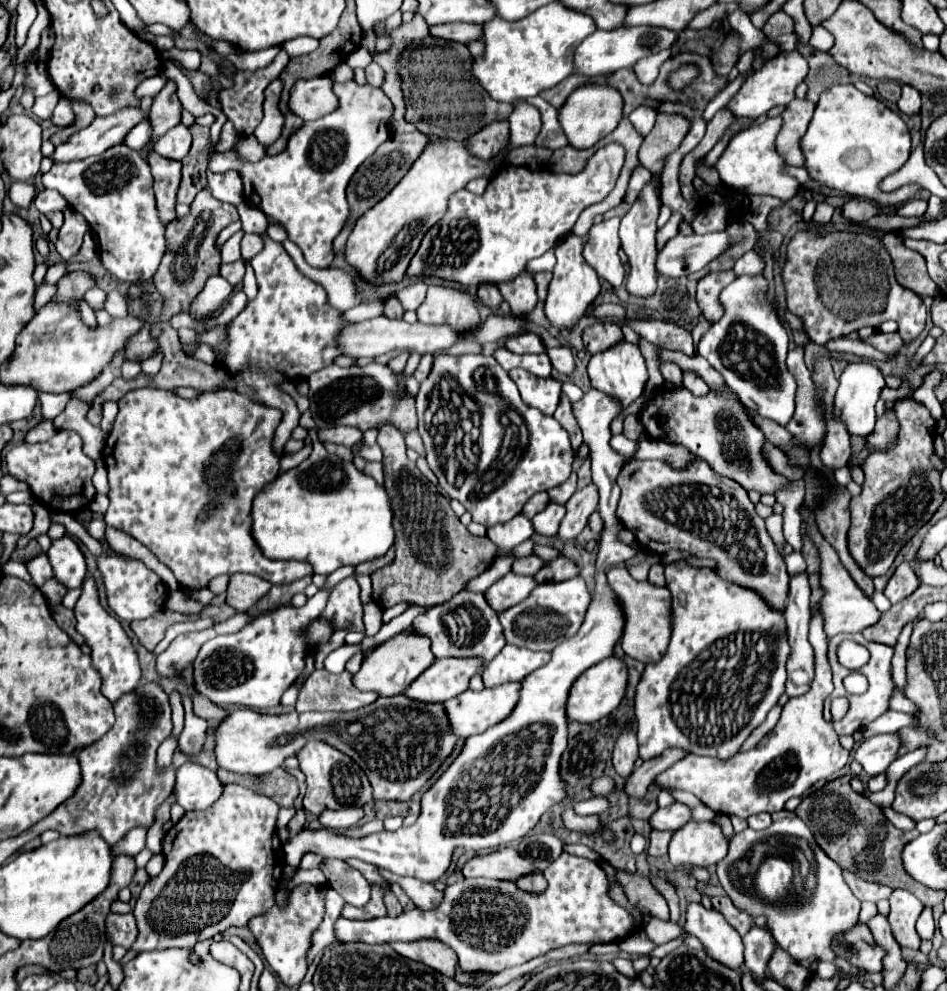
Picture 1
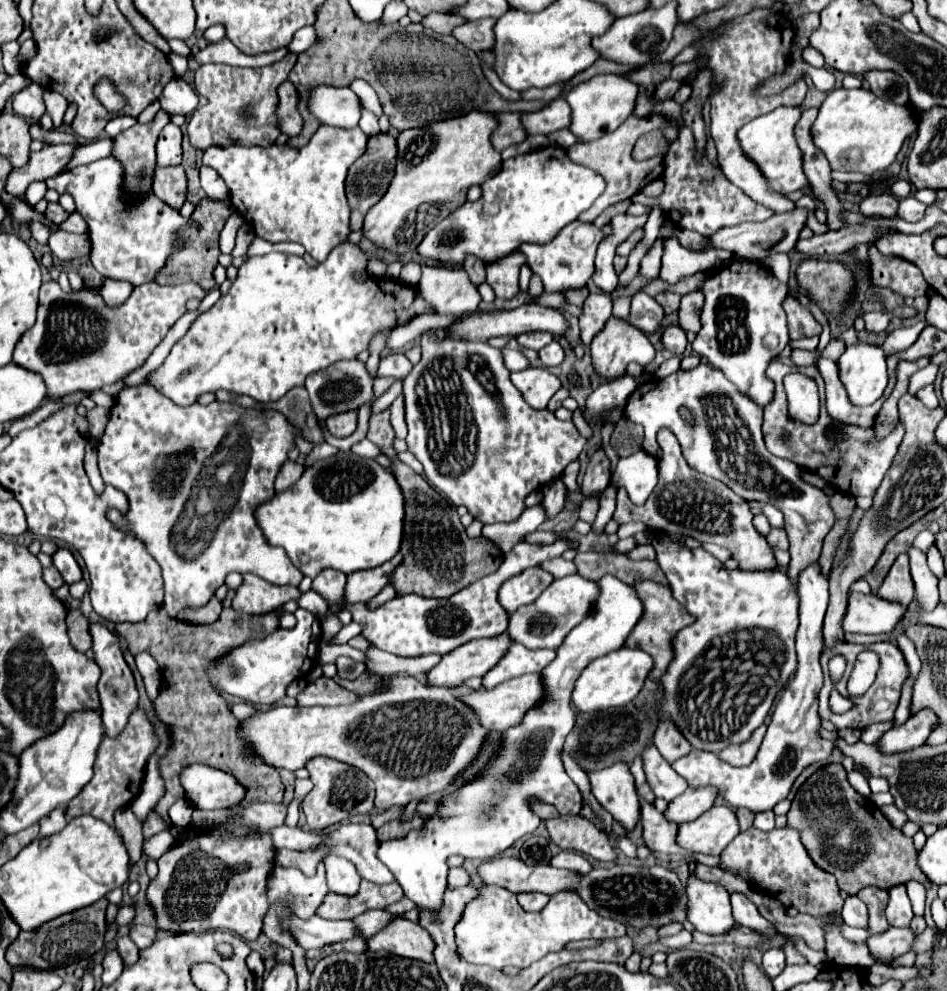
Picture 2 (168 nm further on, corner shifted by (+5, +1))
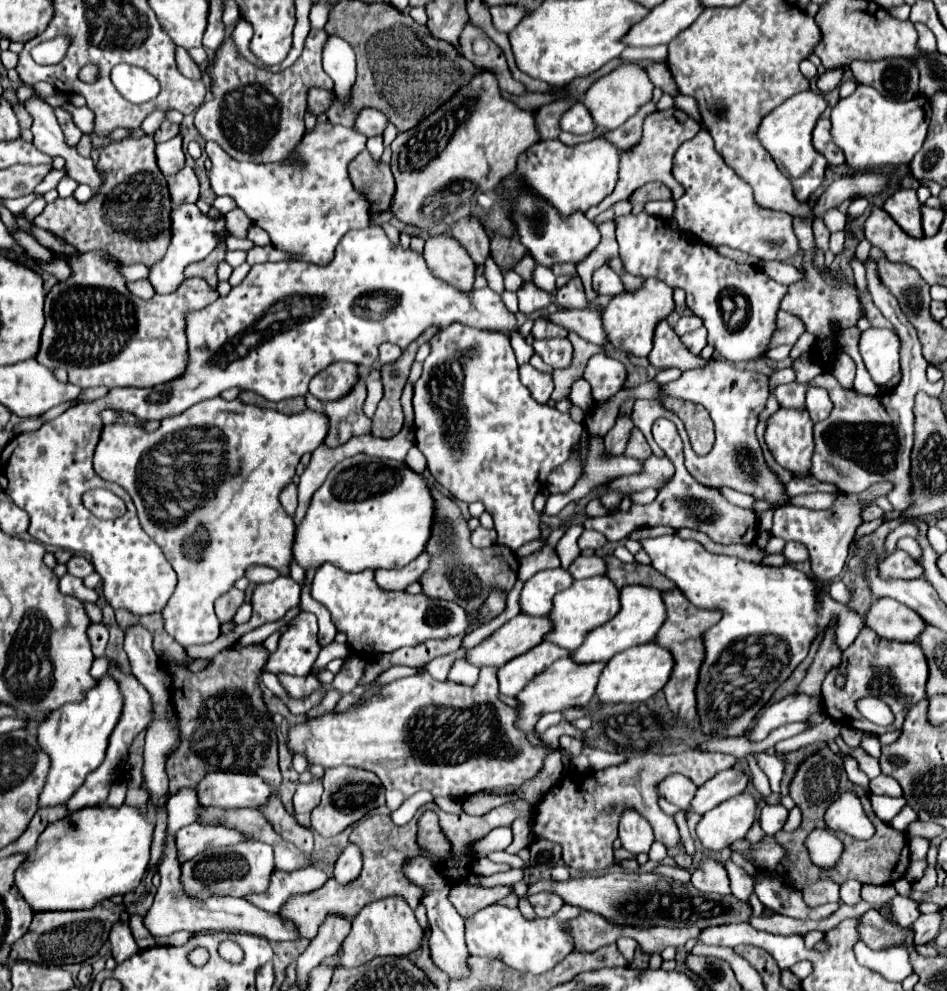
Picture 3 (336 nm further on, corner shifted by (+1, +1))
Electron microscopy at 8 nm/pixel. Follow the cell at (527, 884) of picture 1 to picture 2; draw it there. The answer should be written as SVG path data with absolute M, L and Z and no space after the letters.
M538 892L518 894L518 904L520 904L526 912L540 912L540 910L548 904L548 900L550 900L550 896L538 894Z

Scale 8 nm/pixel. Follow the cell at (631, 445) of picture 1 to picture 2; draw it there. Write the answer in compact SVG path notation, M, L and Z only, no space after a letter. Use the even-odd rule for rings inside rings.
M442 328L426 330L422 334L422 360L404 378L404 398L408 424L406 444L408 450L422 462L424 478L454 506L466 506L468 512L484 524L518 520L520 512L526 508L524 498L558 478L564 468L578 458L587 442L586 438L580 436L572 420L558 420L550 410L534 410L526 404L522 392L510 382L510 370L504 366L502 352L498 348L492 348L488 342L466 342L452 338ZM446 358L450 358L450 368L460 374L462 390L470 406L468 420L456 418L456 406L438 406L438 396L446 386Z

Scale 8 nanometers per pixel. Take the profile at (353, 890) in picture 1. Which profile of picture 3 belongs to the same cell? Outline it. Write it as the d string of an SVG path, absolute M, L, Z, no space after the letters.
M348 844L346 850L340 854L340 858L334 864L334 878L340 884L348 884L358 878L362 870L362 856L360 850L354 844Z

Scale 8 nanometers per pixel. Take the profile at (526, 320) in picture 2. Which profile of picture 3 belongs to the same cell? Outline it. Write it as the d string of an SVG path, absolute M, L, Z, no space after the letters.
M558 310L552 314L544 314L544 320L560 324L568 332L576 332L580 338L602 346L606 342L602 330L602 318L592 310Z

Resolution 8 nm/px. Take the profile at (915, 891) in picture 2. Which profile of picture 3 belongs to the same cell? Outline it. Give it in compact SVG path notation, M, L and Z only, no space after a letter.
M928 858L916 860L916 862L912 862L912 864L908 866L908 874L906 874L904 878L906 878L908 882L916 882L916 880L920 880L920 878L924 876L926 868L928 868Z

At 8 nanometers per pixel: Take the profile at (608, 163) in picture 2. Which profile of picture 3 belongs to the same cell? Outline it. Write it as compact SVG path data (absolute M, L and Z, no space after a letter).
M678 108L656 110L656 112L648 114L644 120L644 130L642 130L640 142L636 146L632 146L630 150L620 152L620 172L618 172L618 182L616 182L612 194L608 194L598 206L590 208L586 212L586 218L594 220L600 212L608 210L618 200L628 200L640 186L644 186L648 182L656 182L656 180L666 184L672 190L674 200L680 198L684 194L684 190L680 188L680 184L676 184L676 180L672 176L672 158L674 158L674 152L680 148L680 144L690 140L692 136L696 136L698 130L700 130L700 124L696 120L692 120L688 114L680 112Z

